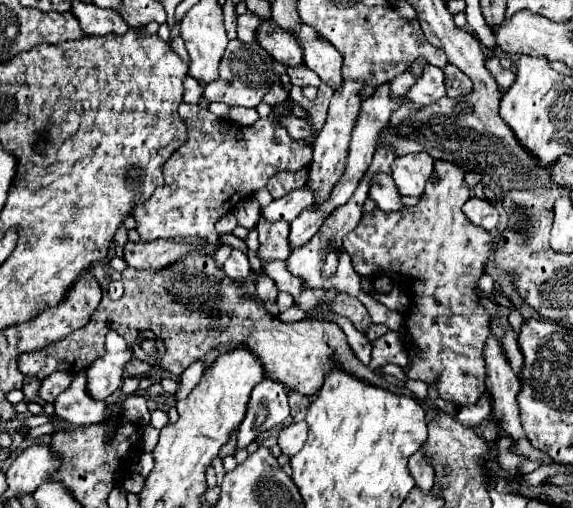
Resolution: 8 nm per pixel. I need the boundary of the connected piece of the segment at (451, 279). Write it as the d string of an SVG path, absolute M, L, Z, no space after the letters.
M437 159L435 175L437 181L431 181L427 185L421 203L395 213L385 213L379 209L373 215L365 213L359 227L345 235L343 247L351 255L353 267L359 275L371 277L371 273L385 273L393 283L403 285L405 289L415 293L413 307L405 317L405 327L411 331L419 355L415 355L415 359L409 363L407 377L421 379L425 383L437 381L441 399L447 399L461 407L467 403L475 403L485 391L483 343L489 335L491 315L477 303L477 295L473 293L473 289L477 285L477 279L483 275L485 263L493 249L493 239L485 229L469 223L469 219L465 219L465 213L461 211L465 201L471 197L469 185L463 179L465 169L457 163Z

